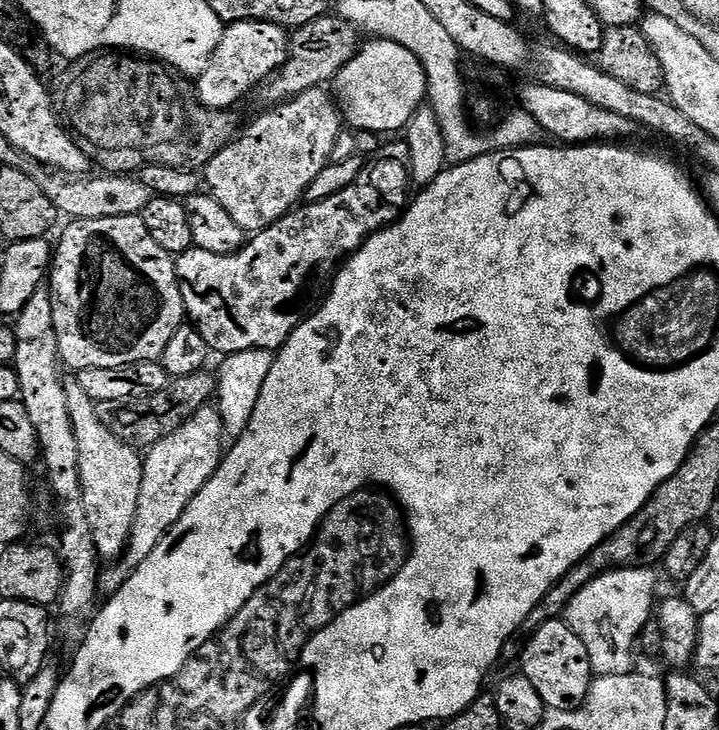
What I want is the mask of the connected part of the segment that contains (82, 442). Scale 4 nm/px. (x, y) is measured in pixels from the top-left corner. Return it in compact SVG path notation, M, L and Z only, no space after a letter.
M74 382L66 387L70 406L70 422L74 426L74 438L78 438L78 474L82 478L82 502L86 518L93 532L94 546L99 559L115 562L123 555L131 536L131 526L137 513L138 494L142 491L144 461L141 453L132 445L122 442L106 426L96 413L96 403Z

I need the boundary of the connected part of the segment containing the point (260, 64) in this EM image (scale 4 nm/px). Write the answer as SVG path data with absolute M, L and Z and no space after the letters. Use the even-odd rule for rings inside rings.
M233 20L223 29L220 45L194 84L196 97L208 108L235 109L248 91L259 89L288 59L290 36L269 20Z

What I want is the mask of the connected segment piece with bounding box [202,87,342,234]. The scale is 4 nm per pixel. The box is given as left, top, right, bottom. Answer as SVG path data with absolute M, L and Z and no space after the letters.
M321 87L310 88L291 100L267 109L264 111L266 113L248 128L246 126L231 143L216 153L203 169L202 180L209 195L221 204L246 234L269 228L293 211L303 201L310 183L330 162L336 138L342 129L342 117L335 99L324 91Z

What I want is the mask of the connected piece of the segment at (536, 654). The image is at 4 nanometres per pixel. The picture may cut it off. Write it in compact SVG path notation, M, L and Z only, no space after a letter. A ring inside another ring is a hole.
M563 618L538 625L531 635L524 644L524 653L520 656L519 671L532 683L534 690L538 690L545 709L570 712L579 708L588 697L594 679L590 654L586 654L582 638L574 634L568 621Z

